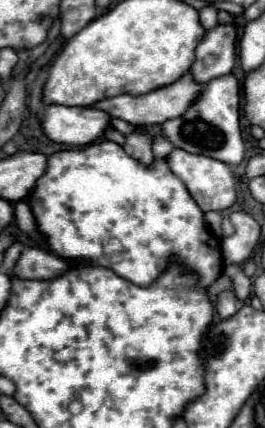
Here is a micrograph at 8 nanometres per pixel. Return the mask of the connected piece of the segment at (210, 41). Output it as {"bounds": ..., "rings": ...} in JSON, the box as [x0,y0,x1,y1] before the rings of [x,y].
{"bounds":[191,22,237,84],"rings":[[[235,22],[217,24],[207,30],[197,44],[197,60],[191,66],[191,74],[199,84],[207,84],[217,76],[225,76],[235,66],[235,48],[237,48],[237,30]]]}

